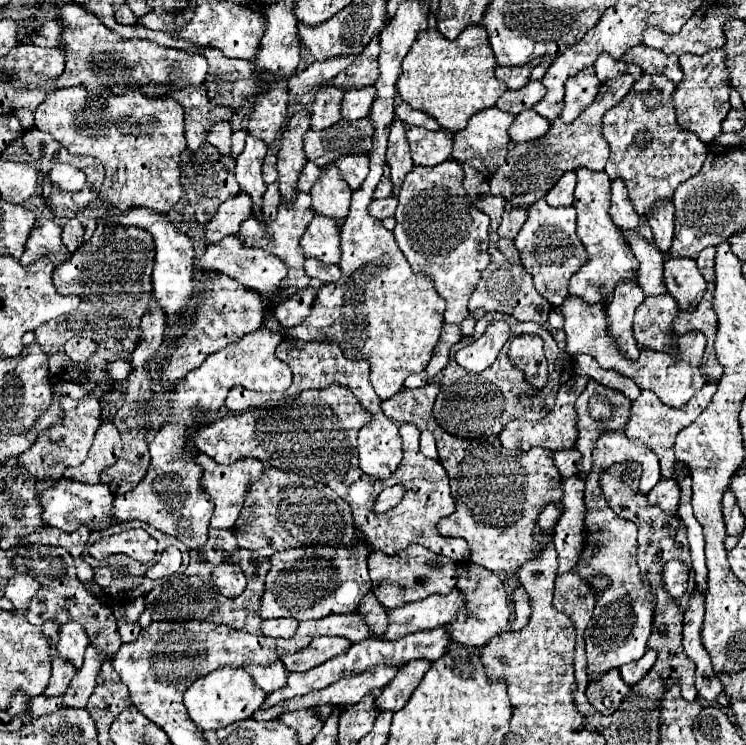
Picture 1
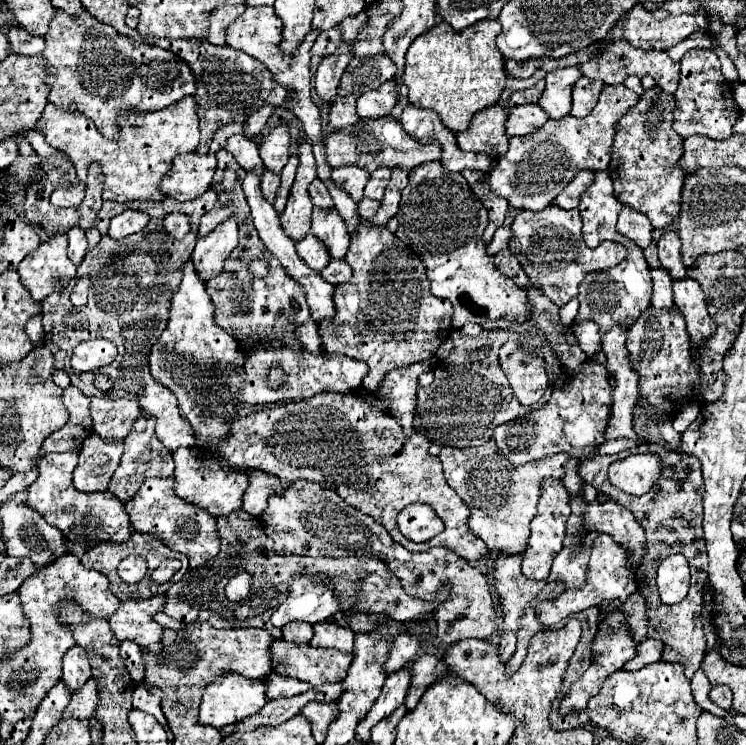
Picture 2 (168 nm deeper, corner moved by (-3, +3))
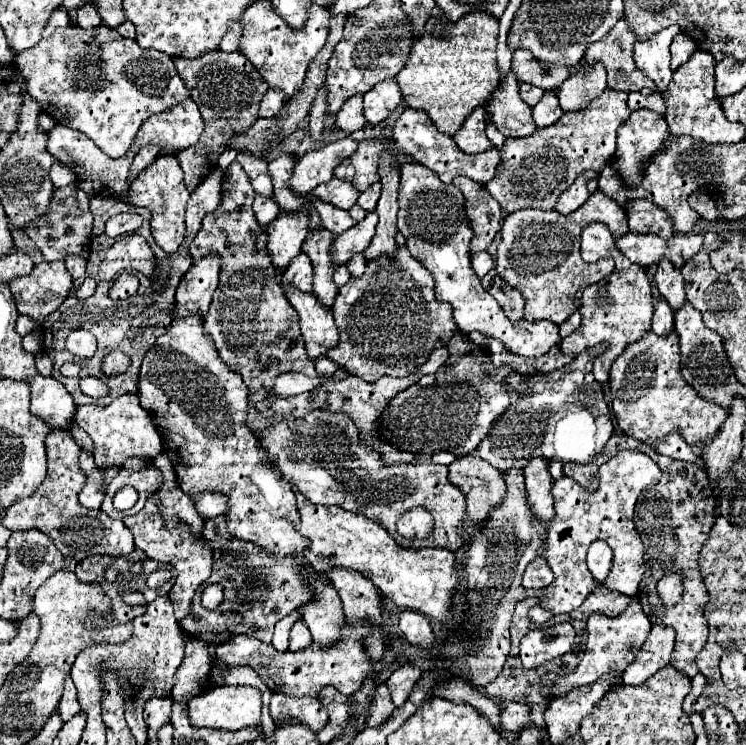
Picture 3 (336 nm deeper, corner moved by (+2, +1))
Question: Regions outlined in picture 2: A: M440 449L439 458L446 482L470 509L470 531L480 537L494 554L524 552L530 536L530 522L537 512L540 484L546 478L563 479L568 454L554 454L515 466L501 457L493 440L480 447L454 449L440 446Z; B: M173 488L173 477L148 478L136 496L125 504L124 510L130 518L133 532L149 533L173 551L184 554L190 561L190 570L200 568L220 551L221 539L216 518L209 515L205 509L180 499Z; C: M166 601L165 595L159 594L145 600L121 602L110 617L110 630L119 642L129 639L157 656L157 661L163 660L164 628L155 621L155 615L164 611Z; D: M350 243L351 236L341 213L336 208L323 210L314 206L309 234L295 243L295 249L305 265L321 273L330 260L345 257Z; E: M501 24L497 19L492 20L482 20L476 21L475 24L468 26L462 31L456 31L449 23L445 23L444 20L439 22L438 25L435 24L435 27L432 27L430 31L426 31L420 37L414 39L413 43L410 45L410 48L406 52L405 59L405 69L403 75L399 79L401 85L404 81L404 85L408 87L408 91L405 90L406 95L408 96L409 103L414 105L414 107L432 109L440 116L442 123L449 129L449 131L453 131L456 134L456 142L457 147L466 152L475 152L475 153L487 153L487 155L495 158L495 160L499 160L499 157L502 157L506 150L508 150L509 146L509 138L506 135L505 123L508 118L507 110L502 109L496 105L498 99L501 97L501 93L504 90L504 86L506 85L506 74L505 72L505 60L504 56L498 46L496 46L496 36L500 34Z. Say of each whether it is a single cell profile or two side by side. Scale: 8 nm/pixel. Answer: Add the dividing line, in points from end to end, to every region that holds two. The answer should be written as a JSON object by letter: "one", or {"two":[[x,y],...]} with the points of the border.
{"A":"one","B":"one","C":"one","D":{"two":[[309,234],[312,234],[325,246],[327,254],[331,259]]},"E":{"two":[[495,104],[478,110],[471,117],[467,127],[456,134]]}}

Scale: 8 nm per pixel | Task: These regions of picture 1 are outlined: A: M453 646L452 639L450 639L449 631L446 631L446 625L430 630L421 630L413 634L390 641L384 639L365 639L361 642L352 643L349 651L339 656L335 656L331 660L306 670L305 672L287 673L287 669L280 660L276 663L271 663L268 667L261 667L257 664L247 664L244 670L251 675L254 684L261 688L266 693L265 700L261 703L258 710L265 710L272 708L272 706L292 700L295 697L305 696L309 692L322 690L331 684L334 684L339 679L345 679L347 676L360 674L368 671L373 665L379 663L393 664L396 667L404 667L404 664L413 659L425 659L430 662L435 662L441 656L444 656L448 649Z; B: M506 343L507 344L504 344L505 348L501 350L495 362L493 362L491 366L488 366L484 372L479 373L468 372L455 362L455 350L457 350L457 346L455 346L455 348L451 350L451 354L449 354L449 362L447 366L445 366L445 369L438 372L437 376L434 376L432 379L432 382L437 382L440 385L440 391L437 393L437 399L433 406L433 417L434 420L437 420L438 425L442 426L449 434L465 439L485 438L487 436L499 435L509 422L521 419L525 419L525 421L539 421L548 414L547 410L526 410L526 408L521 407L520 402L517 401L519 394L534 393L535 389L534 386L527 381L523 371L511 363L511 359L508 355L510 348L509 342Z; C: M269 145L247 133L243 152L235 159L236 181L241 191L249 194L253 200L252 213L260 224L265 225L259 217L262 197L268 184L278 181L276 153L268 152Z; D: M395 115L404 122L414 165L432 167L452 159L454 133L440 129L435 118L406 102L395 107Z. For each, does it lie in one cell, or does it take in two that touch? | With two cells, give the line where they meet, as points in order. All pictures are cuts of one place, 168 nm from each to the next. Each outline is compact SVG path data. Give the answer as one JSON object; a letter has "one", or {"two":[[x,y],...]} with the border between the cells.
{"A":{"two":[[288,673],[285,684],[282,687],[278,687],[266,694]]},"B":"one","C":{"two":[[268,152],[262,159],[261,165],[261,176],[266,185]]},"D":{"two":[[404,125],[410,124],[429,129],[439,129]]}}

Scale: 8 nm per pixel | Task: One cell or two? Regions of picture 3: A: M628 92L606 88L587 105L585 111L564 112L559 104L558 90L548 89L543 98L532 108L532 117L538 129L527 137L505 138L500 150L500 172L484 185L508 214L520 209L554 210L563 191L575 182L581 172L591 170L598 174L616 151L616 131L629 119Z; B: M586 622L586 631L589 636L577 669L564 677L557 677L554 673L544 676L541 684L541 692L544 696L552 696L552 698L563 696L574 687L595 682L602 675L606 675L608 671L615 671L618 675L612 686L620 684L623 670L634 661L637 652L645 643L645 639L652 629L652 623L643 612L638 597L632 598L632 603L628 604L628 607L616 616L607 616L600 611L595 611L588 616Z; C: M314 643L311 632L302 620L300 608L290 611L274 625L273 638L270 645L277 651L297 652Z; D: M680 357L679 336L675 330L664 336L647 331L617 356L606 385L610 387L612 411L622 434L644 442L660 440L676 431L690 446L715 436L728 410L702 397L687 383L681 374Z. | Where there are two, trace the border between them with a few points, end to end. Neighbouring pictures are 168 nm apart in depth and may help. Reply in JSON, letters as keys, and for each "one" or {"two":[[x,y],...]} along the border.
{"A":{"two":[[563,111],[557,120],[547,126],[538,128]]},"B":"one","C":{"two":[[301,620],[289,630],[288,649]]},"D":"one"}

